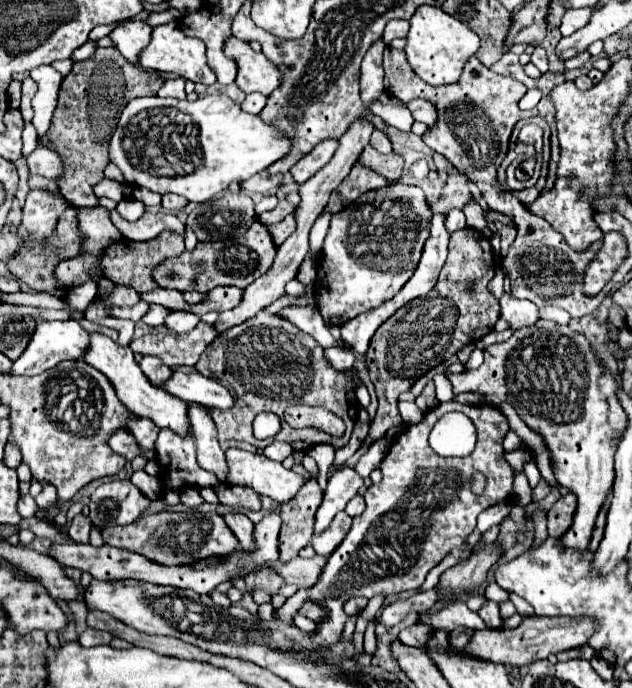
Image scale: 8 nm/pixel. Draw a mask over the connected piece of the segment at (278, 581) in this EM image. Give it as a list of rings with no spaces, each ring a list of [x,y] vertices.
[[[272,570],[252,572],[252,574],[248,574],[248,576],[244,578],[244,582],[246,582],[246,592],[248,592],[248,594],[254,594],[254,590],[264,590],[264,592],[270,594],[270,596],[278,594],[280,586],[284,584],[282,578],[280,578],[276,572],[272,572]]]

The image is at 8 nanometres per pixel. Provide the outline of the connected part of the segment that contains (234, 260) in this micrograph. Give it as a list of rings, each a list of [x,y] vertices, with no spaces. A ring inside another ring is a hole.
[[[254,222],[242,238],[230,238],[226,242],[198,242],[192,252],[184,252],[178,258],[170,258],[162,262],[154,270],[154,278],[162,288],[174,288],[180,292],[196,290],[196,292],[210,292],[216,286],[236,286],[246,288],[252,280],[264,274],[276,254],[276,244],[272,234],[268,232],[266,224]]]

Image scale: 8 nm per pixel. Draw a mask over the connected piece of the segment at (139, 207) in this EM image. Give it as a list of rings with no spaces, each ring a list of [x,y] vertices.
[[[120,200],[116,212],[126,220],[138,220],[144,214],[146,206],[140,200]]]

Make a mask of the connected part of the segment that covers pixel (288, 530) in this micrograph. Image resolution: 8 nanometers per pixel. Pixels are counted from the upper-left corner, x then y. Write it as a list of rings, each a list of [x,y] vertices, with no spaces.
[[[304,456],[302,466],[308,470],[310,480],[306,482],[306,486],[302,486],[302,490],[298,490],[298,494],[290,502],[282,504],[282,510],[280,510],[280,516],[282,516],[280,560],[282,562],[292,560],[306,544],[310,544],[314,514],[322,500],[322,490],[316,482],[318,464],[314,462],[314,458]]]

